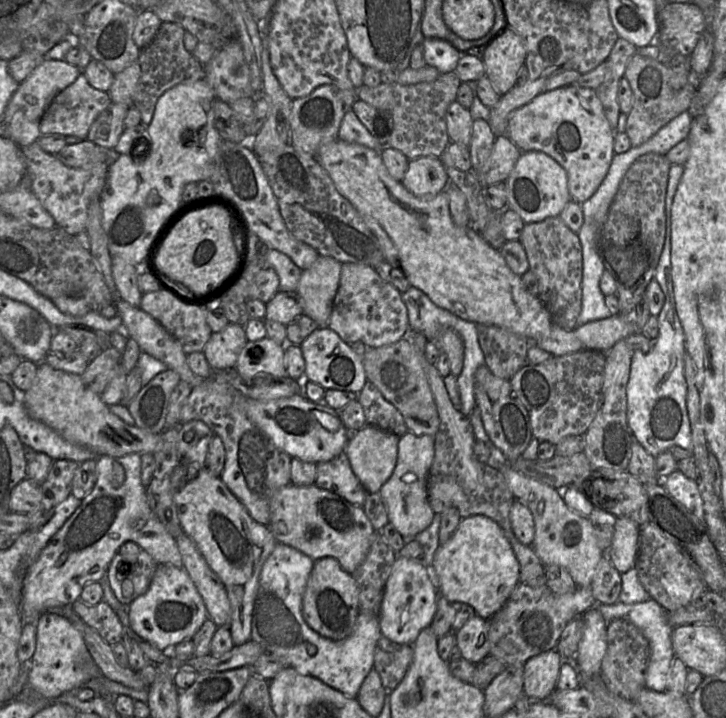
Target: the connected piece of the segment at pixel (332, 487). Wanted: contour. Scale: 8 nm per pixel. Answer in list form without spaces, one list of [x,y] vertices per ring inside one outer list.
[[[345,451],[330,461],[317,464],[314,484],[361,508],[368,494],[354,474]]]

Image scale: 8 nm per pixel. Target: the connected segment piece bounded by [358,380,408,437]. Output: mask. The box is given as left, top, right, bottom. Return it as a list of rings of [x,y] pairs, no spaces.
[[[366,381],[358,395],[358,401],[363,407],[366,425],[379,427],[399,437],[408,431],[402,414],[370,381]]]

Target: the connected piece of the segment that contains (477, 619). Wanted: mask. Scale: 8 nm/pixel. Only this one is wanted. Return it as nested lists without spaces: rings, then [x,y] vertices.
[[[478,615],[471,616],[457,631],[453,631],[456,645],[459,647],[462,658],[476,664],[489,654],[488,620]]]

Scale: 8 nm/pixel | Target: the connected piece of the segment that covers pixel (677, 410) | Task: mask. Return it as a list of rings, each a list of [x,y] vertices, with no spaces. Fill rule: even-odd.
[[[671,223],[666,227],[664,247],[656,267],[654,279],[659,283],[664,296],[664,305],[658,314],[659,334],[648,350],[635,350],[630,364],[630,375],[626,388],[626,415],[633,438],[654,458],[660,453],[668,451],[672,446],[680,446],[692,452],[693,442],[691,426],[687,411],[687,383],[684,374],[685,338],[682,325],[678,318],[674,303],[674,292],[671,276]]]

